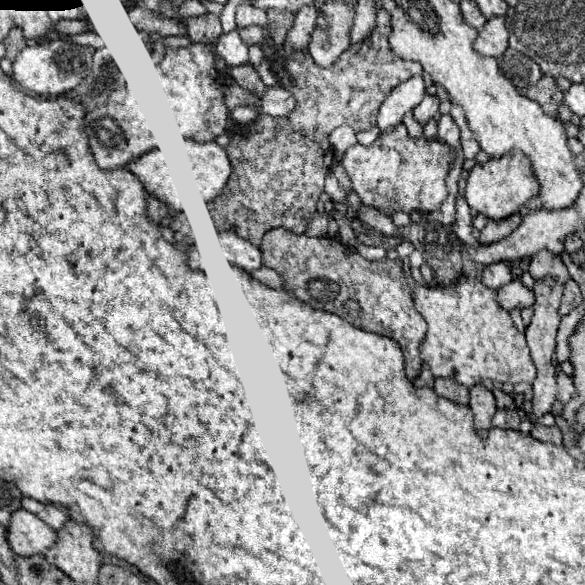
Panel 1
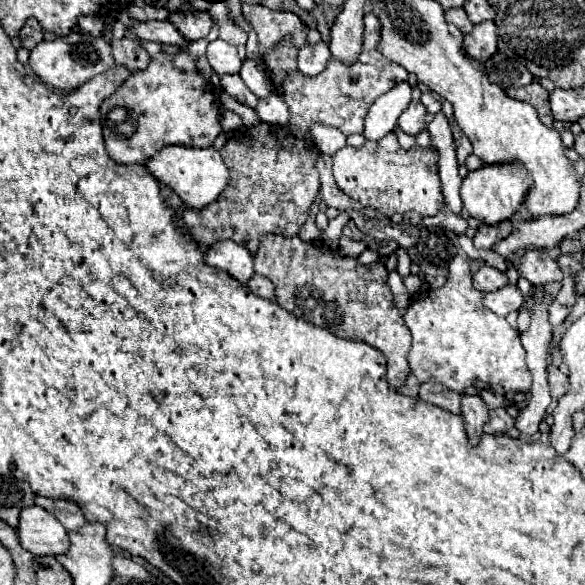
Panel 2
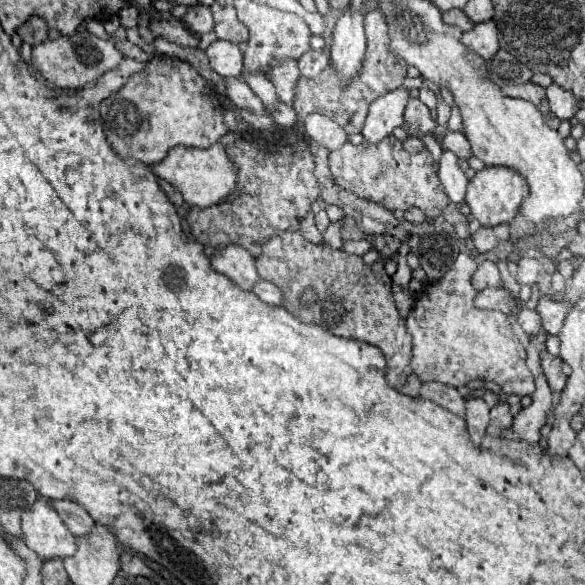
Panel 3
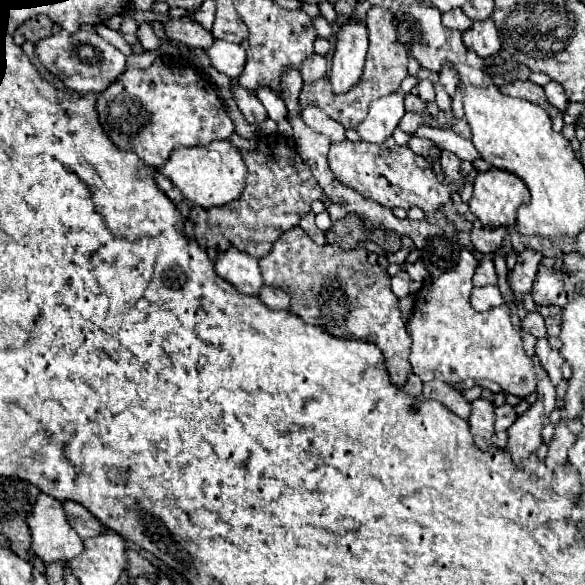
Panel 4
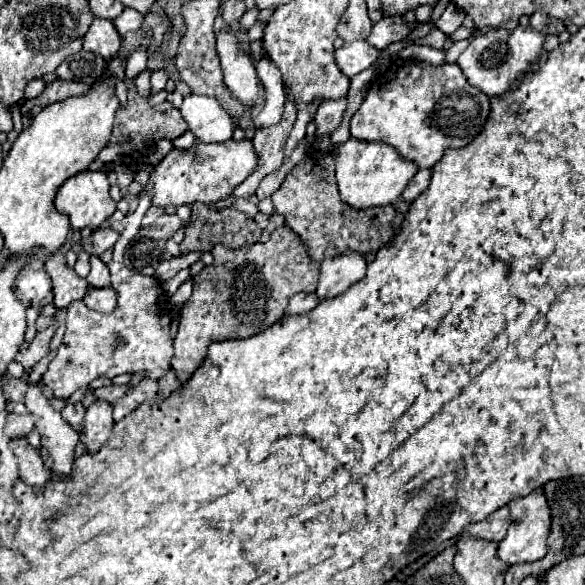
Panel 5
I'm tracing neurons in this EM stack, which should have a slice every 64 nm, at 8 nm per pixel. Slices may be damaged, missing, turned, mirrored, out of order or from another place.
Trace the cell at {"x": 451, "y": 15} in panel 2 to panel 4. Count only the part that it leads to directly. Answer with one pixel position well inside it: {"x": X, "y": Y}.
{"x": 457, "y": 19}

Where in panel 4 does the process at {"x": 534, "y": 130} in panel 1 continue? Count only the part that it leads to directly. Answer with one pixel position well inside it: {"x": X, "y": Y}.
{"x": 511, "y": 134}

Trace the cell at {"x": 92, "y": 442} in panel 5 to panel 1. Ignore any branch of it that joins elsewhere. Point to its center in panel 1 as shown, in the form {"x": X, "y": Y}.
{"x": 483, "y": 403}

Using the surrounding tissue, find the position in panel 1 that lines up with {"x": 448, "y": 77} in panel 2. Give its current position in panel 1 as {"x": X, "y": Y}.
{"x": 461, "y": 71}

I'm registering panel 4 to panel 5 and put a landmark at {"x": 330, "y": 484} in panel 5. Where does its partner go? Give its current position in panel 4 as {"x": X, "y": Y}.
{"x": 254, "y": 484}

